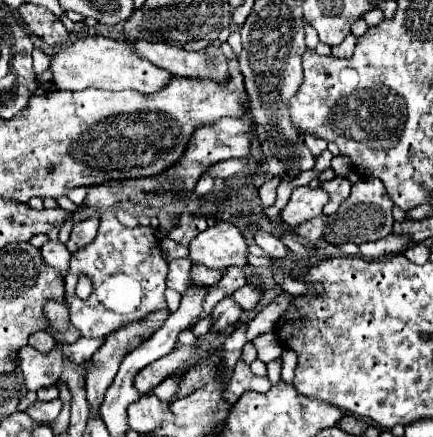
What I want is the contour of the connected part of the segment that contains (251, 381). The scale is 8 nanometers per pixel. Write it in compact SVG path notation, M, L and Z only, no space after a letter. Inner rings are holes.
M240 359L234 367L234 375L230 379L230 387L226 389L226 395L224 399L228 399L228 403L236 403L240 399L242 393L250 391L250 389L258 389L258 391L264 391L272 387L270 379L268 377L258 377L250 371L250 367Z

